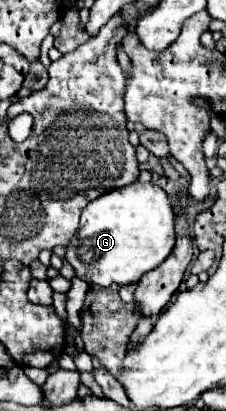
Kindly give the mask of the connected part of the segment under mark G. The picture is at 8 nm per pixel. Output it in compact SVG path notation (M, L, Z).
M136 181L108 191L84 207L78 235L70 241L66 259L74 267L74 273L86 283L96 283L100 287L112 283L136 285L144 273L156 269L158 263L172 253L176 243L174 225L174 203L166 191L152 181Z

